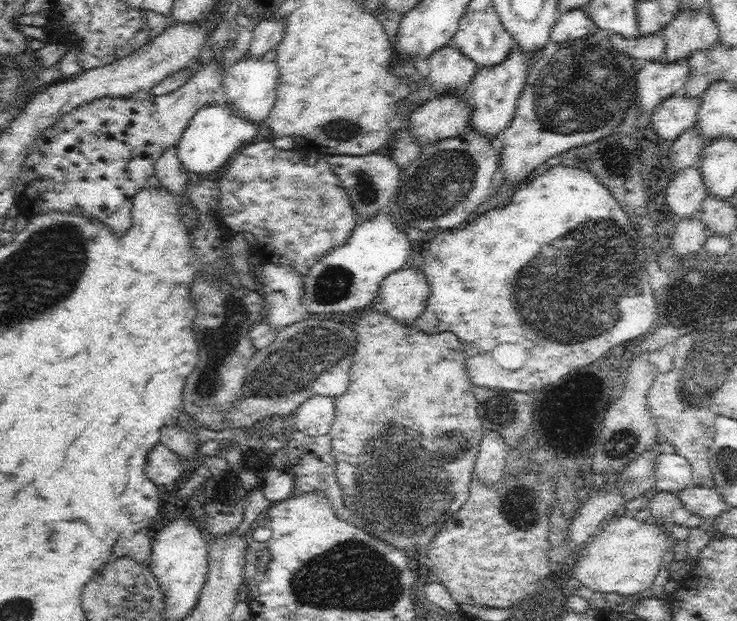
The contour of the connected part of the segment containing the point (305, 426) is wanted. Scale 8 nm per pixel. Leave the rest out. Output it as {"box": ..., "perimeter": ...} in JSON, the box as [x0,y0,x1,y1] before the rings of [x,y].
{"box":[291,395,334,436],"perimeter":[[[313,395],[295,410],[291,425],[308,436],[320,436],[329,432],[334,417],[334,397]]]}

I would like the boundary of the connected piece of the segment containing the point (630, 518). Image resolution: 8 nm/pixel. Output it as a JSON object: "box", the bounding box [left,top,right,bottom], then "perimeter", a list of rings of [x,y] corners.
{"box":[574,513,666,596],"perimeter":[[[618,513],[601,525],[600,533],[591,538],[592,542],[582,547],[579,558],[574,558],[574,578],[592,591],[601,593],[616,592],[619,595],[631,596],[653,587],[658,572],[662,569],[662,556],[666,550],[666,535],[652,519],[640,521],[631,514]]]}

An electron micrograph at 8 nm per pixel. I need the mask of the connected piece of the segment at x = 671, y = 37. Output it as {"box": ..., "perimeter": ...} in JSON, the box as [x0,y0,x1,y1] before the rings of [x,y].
{"box":[661,8,719,62],"perimeter":[[[681,8],[678,16],[662,30],[665,55],[661,62],[676,62],[692,52],[708,50],[719,42],[719,32],[709,10],[693,12]]]}

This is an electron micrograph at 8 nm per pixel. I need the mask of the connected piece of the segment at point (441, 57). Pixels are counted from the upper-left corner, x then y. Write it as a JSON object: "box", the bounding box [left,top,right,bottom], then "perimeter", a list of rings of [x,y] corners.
{"box":[428,43,477,94],"perimeter":[[[450,43],[430,54],[428,83],[437,94],[465,94],[476,74],[477,64]]]}

